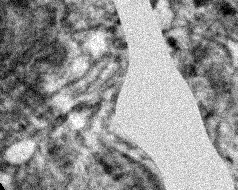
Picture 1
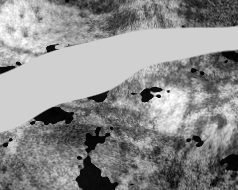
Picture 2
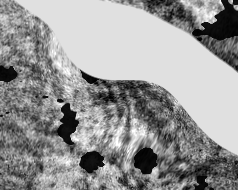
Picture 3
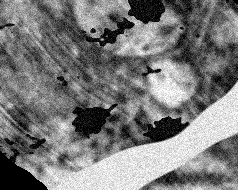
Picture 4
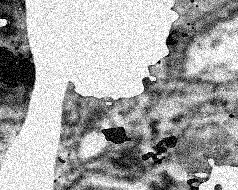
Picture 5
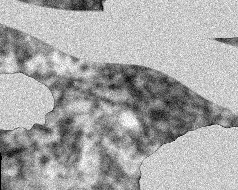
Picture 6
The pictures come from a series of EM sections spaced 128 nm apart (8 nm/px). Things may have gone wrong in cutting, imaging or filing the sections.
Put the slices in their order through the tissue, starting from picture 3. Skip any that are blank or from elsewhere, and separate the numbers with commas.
3, 6, 1, 5, 2, 4

